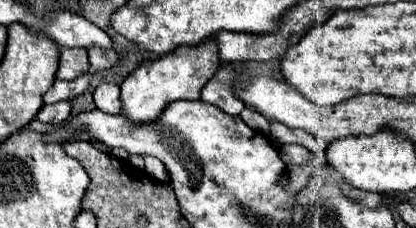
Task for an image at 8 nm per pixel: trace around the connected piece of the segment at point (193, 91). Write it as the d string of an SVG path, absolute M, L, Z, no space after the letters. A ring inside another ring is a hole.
M211 39L197 47L177 47L173 53L161 55L159 61L143 61L143 65L139 65L121 85L121 115L131 125L153 123L169 103L179 99L199 99L203 85L217 69L219 65L215 65L215 45L211 45Z

